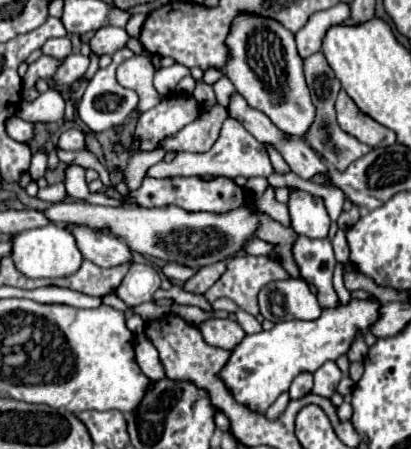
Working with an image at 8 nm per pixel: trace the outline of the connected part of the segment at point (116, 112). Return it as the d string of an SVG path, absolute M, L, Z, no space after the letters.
M118 50L114 56L112 56L112 64L108 68L100 68L94 78L90 80L80 104L78 104L78 118L92 130L92 132L104 132L104 130L110 130L114 126L118 126L120 122L126 120L126 116L136 110L138 106L138 94L134 90L128 90L124 86L118 84L116 80L116 68L128 60L130 56L134 56L130 50Z

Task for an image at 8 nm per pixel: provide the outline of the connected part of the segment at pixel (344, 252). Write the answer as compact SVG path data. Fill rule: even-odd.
M338 230L334 240L332 240L332 246L334 246L334 254L336 254L336 260L346 264L348 262L348 242L346 242L346 236L344 236L344 230Z

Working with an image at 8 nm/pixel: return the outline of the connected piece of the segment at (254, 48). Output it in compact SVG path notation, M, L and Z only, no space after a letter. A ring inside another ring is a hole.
M244 14L244 24L232 26L226 46L230 50L230 60L224 70L234 88L252 108L264 112L284 134L304 138L316 116L316 106L312 104L304 80L302 58L298 56L294 34L276 20Z

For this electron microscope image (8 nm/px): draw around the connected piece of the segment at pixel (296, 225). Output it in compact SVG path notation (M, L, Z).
M292 192L288 198L288 210L292 218L292 228L300 236L326 238L330 228L330 218L324 208L322 198L314 198L306 192Z

